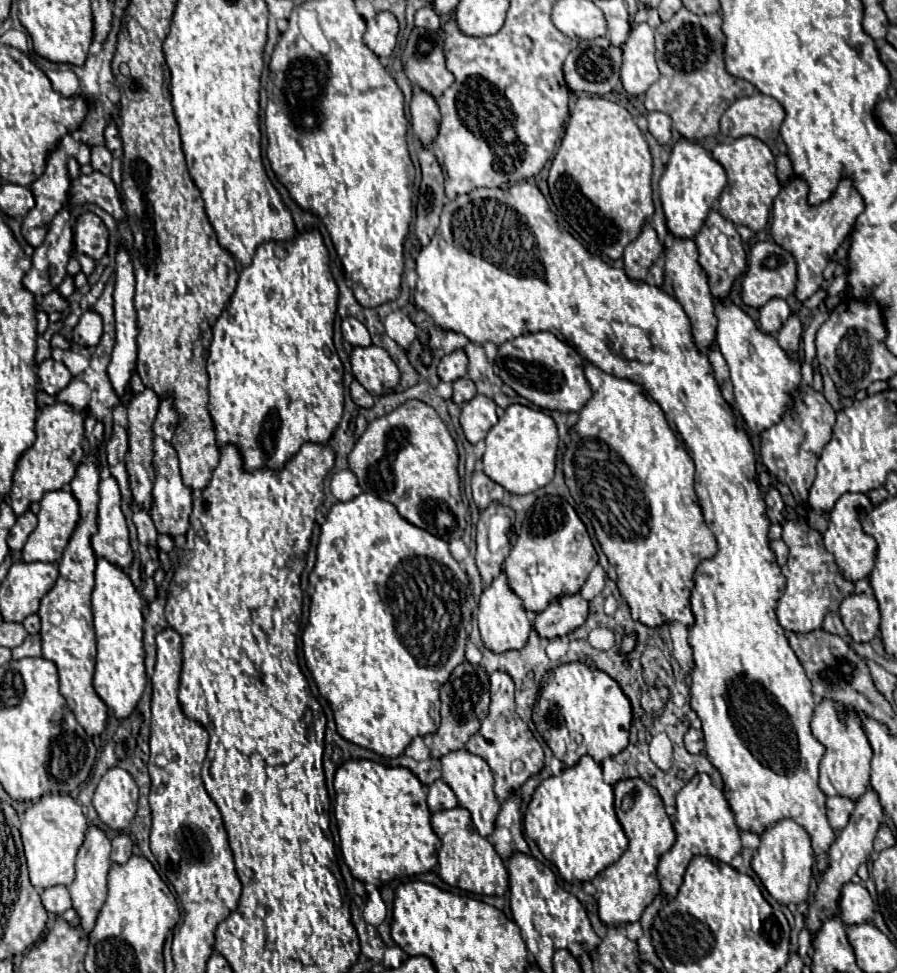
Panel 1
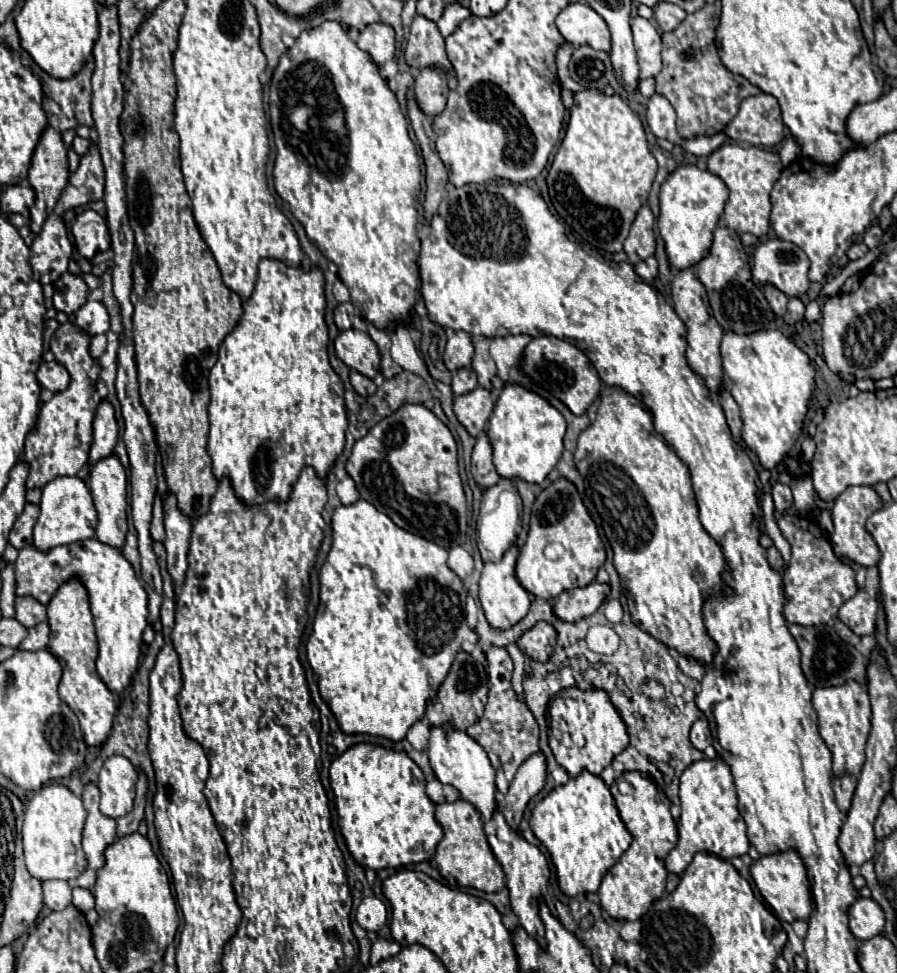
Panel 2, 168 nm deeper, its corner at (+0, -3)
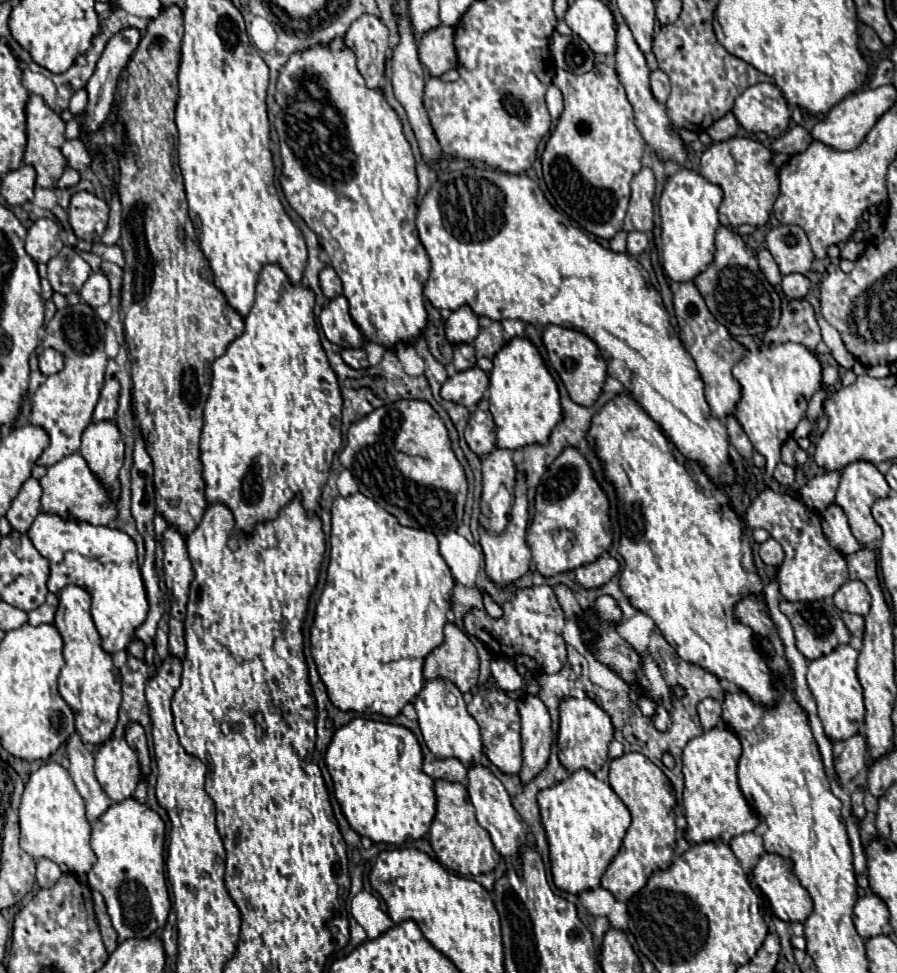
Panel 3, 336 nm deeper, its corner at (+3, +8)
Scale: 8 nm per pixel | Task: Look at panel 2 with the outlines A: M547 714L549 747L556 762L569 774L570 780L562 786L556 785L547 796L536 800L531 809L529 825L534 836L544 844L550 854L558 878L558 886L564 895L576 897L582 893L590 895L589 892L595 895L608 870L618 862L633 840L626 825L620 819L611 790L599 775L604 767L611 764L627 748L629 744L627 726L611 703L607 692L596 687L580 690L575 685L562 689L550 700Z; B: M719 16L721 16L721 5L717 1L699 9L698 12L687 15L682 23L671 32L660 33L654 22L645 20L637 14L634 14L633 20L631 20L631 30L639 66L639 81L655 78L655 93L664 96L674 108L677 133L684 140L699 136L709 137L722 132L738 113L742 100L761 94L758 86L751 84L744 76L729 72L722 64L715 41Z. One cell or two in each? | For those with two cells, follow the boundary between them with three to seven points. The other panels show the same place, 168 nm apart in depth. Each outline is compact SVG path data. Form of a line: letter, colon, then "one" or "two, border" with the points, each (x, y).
A: two, border (598, 775), (583, 770), (577, 775), (570, 777)
B: two, border (661, 33), (660, 59), (662, 64), (655, 77)

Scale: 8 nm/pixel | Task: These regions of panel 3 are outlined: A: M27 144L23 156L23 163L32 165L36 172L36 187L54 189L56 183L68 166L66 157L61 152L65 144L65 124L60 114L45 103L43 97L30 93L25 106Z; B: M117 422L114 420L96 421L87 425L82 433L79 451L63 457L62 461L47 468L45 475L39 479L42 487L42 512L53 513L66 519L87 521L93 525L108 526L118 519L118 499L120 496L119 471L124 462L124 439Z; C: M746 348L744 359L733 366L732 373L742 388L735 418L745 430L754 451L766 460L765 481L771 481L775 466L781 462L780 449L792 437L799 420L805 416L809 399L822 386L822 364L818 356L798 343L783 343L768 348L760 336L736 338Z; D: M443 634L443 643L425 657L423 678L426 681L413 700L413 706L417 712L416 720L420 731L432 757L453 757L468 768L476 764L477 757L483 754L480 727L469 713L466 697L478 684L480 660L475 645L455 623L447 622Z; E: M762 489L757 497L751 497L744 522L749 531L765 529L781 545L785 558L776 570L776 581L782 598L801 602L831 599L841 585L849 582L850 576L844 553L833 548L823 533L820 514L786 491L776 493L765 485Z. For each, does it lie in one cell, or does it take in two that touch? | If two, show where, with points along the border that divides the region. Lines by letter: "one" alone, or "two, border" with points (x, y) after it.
A: one
B: two, border (78, 451), (87, 466), (102, 484), (107, 492), (107, 496), (113, 502), (117, 502)
C: one
D: two, border (426, 680), (436, 676), (443, 676), (466, 695)
E: one

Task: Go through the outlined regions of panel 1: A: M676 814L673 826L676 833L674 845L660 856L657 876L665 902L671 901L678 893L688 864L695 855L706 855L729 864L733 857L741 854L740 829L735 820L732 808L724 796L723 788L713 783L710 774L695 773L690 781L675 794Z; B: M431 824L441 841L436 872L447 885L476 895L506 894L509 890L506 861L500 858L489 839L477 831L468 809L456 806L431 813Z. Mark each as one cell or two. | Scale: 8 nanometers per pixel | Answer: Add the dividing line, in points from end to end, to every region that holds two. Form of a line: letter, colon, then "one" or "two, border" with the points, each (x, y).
A: one
B: one

